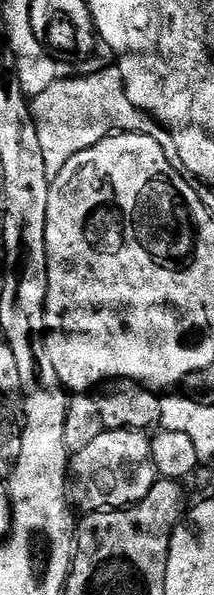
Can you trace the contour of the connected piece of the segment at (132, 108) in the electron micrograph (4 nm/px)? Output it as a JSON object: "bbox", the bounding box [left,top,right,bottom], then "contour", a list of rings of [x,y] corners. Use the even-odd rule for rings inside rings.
{"bbox":[30,66,182,179],"contour":[[[110,66],[92,75],[79,75],[76,79],[60,77],[53,85],[49,85],[49,89],[45,89],[45,93],[30,100],[31,116],[37,125],[37,138],[41,140],[41,153],[45,157],[48,179],[55,179],[57,173],[65,169],[69,157],[77,157],[77,153],[97,145],[97,141],[107,135],[116,133],[153,137],[153,141],[165,149],[169,165],[182,168],[181,153],[177,153],[177,145],[171,134],[146,111],[137,109],[137,105],[129,101],[129,93],[125,93],[125,81],[118,66]]]}

